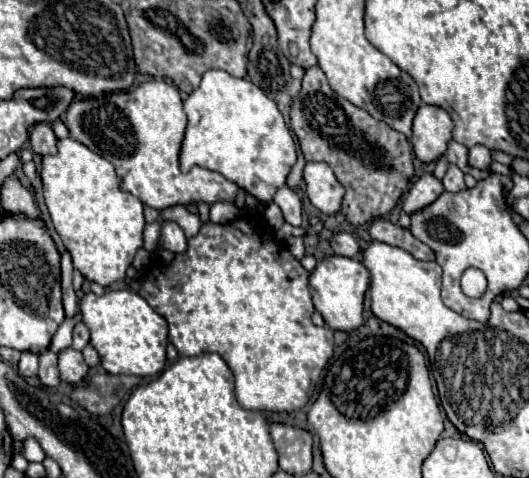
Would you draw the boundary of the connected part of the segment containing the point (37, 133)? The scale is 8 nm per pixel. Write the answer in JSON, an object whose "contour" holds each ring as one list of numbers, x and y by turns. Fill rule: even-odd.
{"contour":[[36,124,30,130,30,146,36,154,56,154,56,136,52,132,50,124]]}

